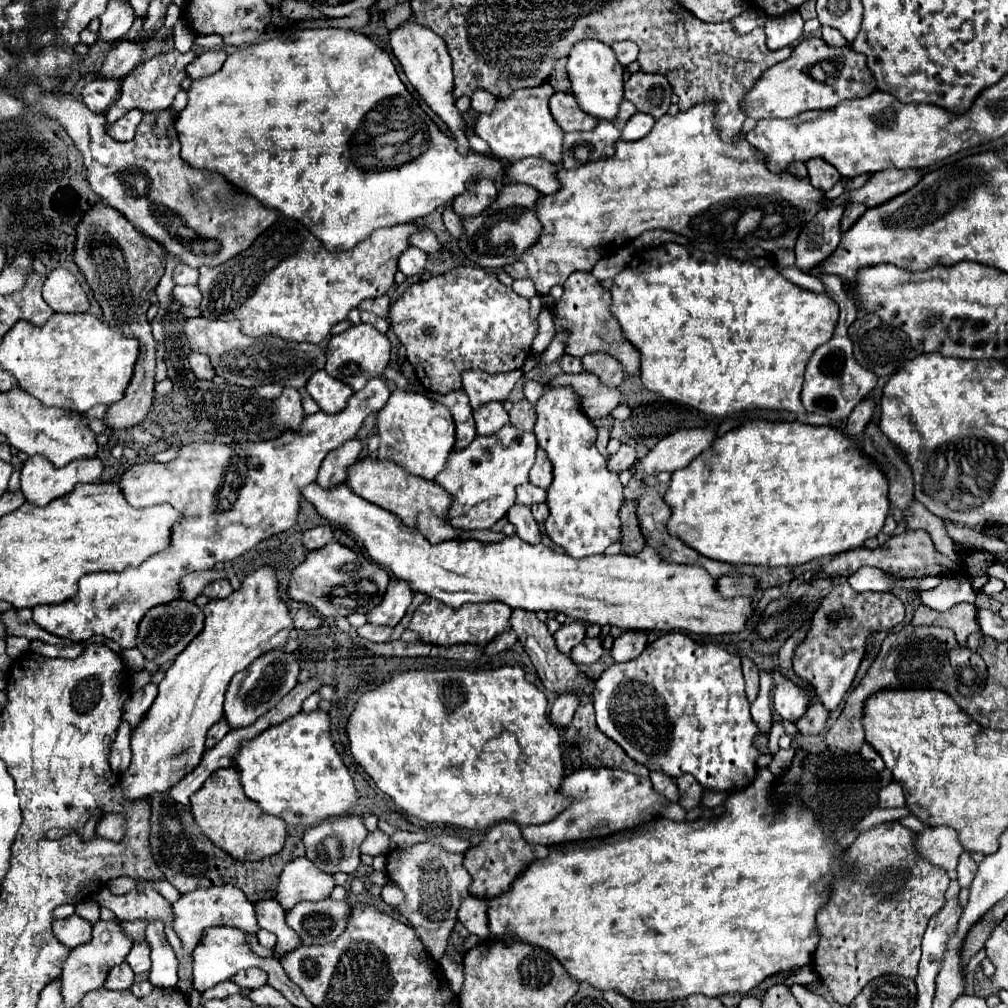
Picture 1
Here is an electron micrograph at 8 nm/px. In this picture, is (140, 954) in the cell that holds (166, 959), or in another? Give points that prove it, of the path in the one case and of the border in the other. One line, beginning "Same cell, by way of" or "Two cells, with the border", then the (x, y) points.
Two cells, with the border (145, 941), (148, 942), (148, 944), (151, 946), (152, 967), (150, 968), (149, 973)

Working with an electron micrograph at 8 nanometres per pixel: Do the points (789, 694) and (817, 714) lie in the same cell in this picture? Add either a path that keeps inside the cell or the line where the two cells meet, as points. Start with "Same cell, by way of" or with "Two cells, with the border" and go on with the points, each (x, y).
Two cells, with the border (796, 723), (800, 718), (804, 717), (804, 714), (806, 714), (806, 712), (808, 711), (809, 703), (812, 702), (812, 699)

